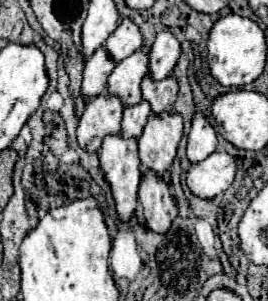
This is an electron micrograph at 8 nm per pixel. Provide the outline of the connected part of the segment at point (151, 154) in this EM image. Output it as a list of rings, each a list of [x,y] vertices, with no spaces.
[[[161,113],[161,117],[157,115],[149,115],[149,121],[143,129],[143,135],[139,137],[139,159],[141,159],[141,171],[147,171],[147,169],[153,169],[157,171],[159,175],[163,175],[173,159],[175,159],[175,153],[177,153],[177,145],[183,137],[183,119],[179,113]]]

